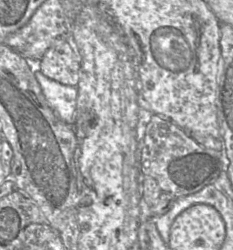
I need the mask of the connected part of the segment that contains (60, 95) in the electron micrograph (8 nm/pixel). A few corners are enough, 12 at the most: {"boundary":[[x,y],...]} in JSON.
{"boundary":[[34,69],[56,115],[74,125],[77,86],[63,85]]}

